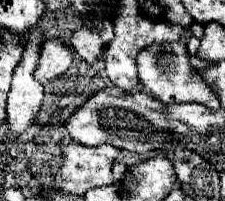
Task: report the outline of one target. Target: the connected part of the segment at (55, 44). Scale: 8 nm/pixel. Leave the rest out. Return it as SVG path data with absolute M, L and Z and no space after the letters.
M49 38L43 44L39 66L35 70L35 78L43 84L53 80L59 74L65 74L73 64L73 52L61 38Z

